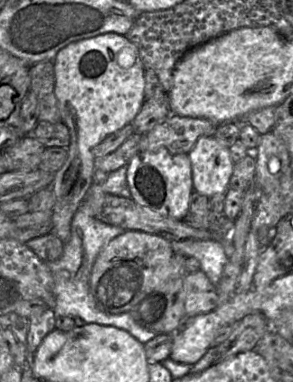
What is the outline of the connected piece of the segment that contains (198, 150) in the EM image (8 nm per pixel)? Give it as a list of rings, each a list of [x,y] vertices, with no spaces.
[[[201,136],[188,153],[193,190],[207,196],[225,194],[234,162],[227,146],[214,136]]]

